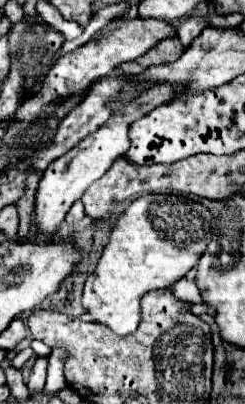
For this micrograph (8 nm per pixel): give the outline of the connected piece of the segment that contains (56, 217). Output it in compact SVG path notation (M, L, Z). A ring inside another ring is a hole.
M162 85L162 87L152 87L146 93L142 93L134 105L126 107L124 115L116 115L110 117L96 133L88 135L86 139L82 139L74 149L70 149L66 155L58 157L56 161L52 161L48 165L48 169L44 171L40 183L38 183L38 191L36 191L36 203L34 203L34 225L32 231L38 235L46 235L46 237L54 237L60 231L60 225L68 213L68 209L72 207L74 201L78 201L86 187L96 181L98 177L102 177L106 173L106 169L130 147L128 141L128 125L134 123L136 119L148 115L154 107L168 103L170 97L174 93L178 93L180 87L176 85Z

